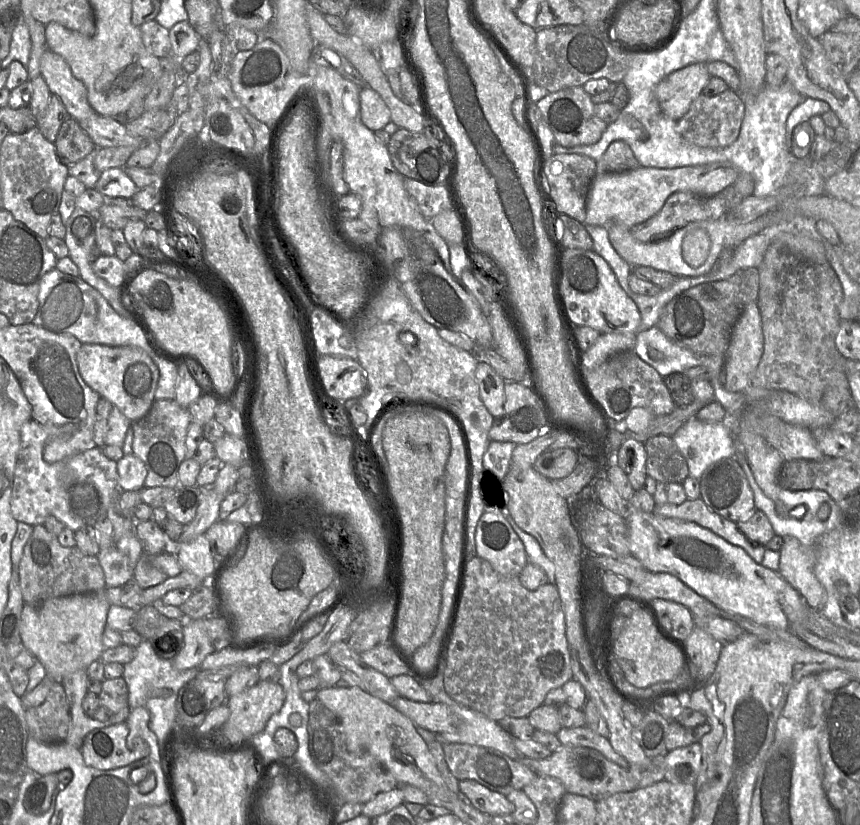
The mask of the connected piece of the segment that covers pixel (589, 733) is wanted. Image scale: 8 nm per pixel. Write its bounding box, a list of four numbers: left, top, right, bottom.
[556,726,629,769]

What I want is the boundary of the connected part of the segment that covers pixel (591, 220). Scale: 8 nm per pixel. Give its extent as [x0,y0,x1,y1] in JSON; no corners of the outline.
[584,163,739,229]

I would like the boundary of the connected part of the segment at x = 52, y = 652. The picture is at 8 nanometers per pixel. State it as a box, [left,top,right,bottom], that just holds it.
[20,590,110,683]

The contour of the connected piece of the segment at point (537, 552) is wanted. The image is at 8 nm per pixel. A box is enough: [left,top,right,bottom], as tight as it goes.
[501,499,556,584]

